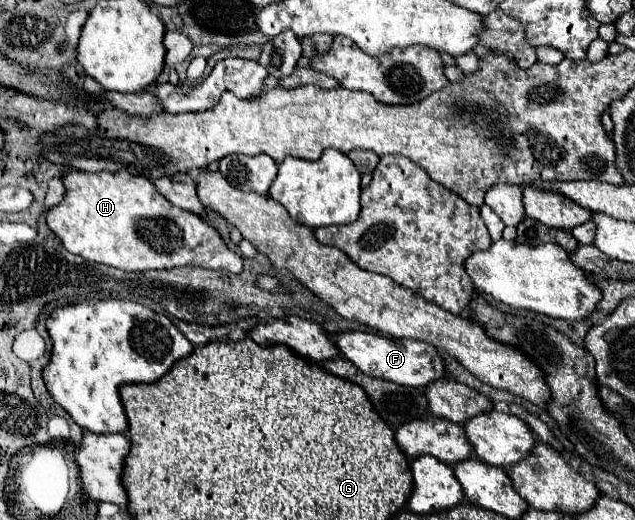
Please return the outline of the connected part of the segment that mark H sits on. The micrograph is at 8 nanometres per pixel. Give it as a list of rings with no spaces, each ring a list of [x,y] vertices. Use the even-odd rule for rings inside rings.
[[[69,171],[65,177],[63,177],[63,183],[65,183],[65,197],[59,205],[51,207],[49,213],[47,213],[47,225],[49,229],[63,241],[65,249],[69,253],[75,253],[75,255],[81,255],[83,259],[87,261],[93,261],[93,263],[101,263],[101,265],[109,265],[109,267],[117,267],[117,269],[123,269],[123,271],[149,271],[149,269],[175,269],[175,267],[187,267],[187,265],[193,265],[193,267],[205,267],[205,269],[225,269],[225,271],[231,271],[231,273],[241,273],[243,271],[243,259],[241,255],[233,253],[227,243],[223,241],[223,237],[219,235],[219,231],[215,227],[211,227],[205,219],[201,219],[199,215],[193,215],[189,211],[183,211],[175,205],[171,205],[159,191],[157,187],[145,179],[145,177],[133,177],[129,175],[127,171],[119,171],[119,175],[113,175],[113,173],[83,173],[83,171]]]

